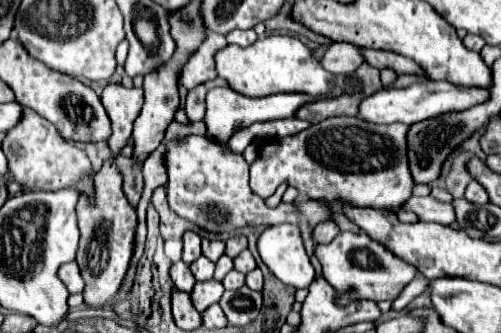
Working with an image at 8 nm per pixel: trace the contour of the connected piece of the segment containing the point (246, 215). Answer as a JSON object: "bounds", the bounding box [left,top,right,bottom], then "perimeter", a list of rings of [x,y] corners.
{"bounds":[165,136,333,257],"perimeter":[[[183,136],[167,142],[165,150],[165,168],[167,168],[167,202],[169,208],[195,226],[213,232],[213,234],[231,234],[233,230],[245,226],[273,226],[281,222],[297,224],[303,236],[303,242],[309,257],[313,255],[314,241],[311,232],[315,224],[333,220],[333,212],[325,208],[321,200],[301,200],[291,204],[279,204],[277,208],[267,208],[263,198],[253,194],[249,188],[249,164],[241,154],[231,152],[225,144],[217,144],[207,136]]]}

